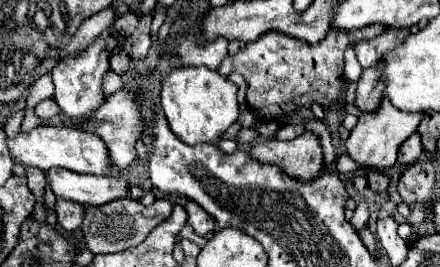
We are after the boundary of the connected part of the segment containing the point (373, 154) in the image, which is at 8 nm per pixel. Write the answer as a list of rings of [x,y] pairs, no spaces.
[[[382,97],[380,109],[376,109],[376,113],[362,113],[360,115],[358,125],[352,129],[352,133],[346,141],[348,155],[360,167],[388,169],[396,163],[396,155],[398,155],[402,141],[418,131],[418,125],[420,125],[422,119],[424,119],[424,113],[404,113],[404,111],[396,109],[386,97]]]

